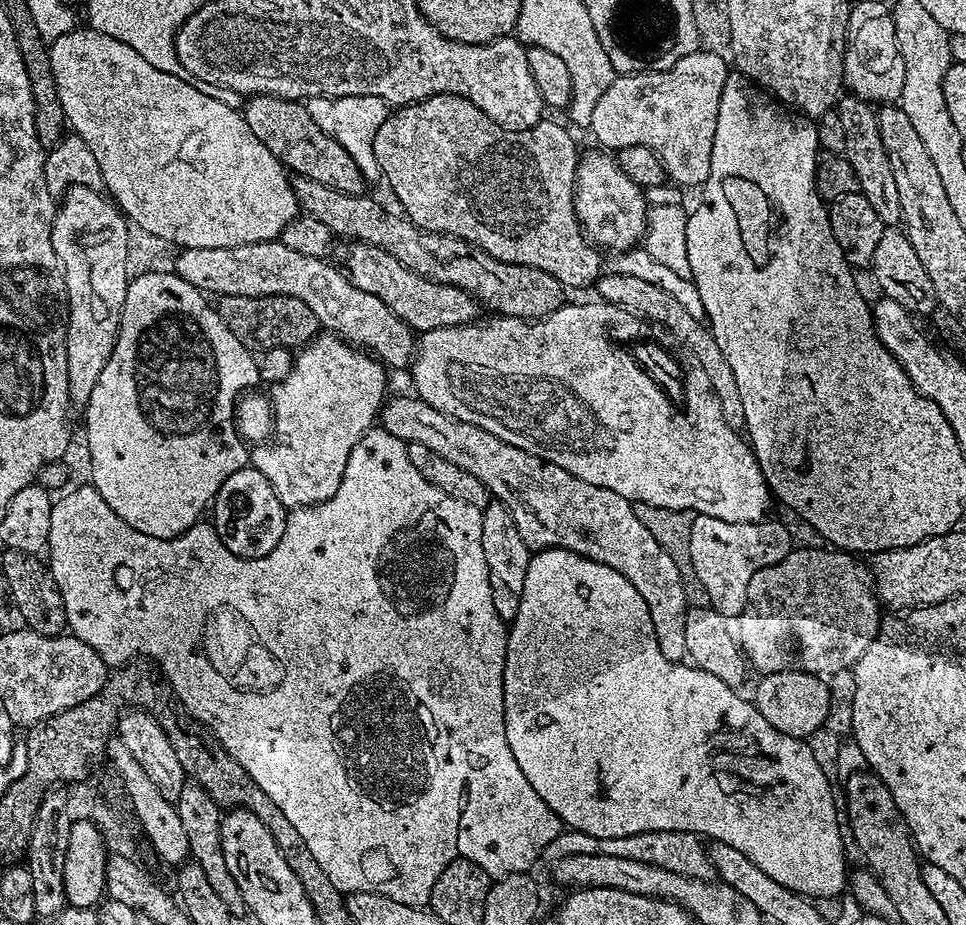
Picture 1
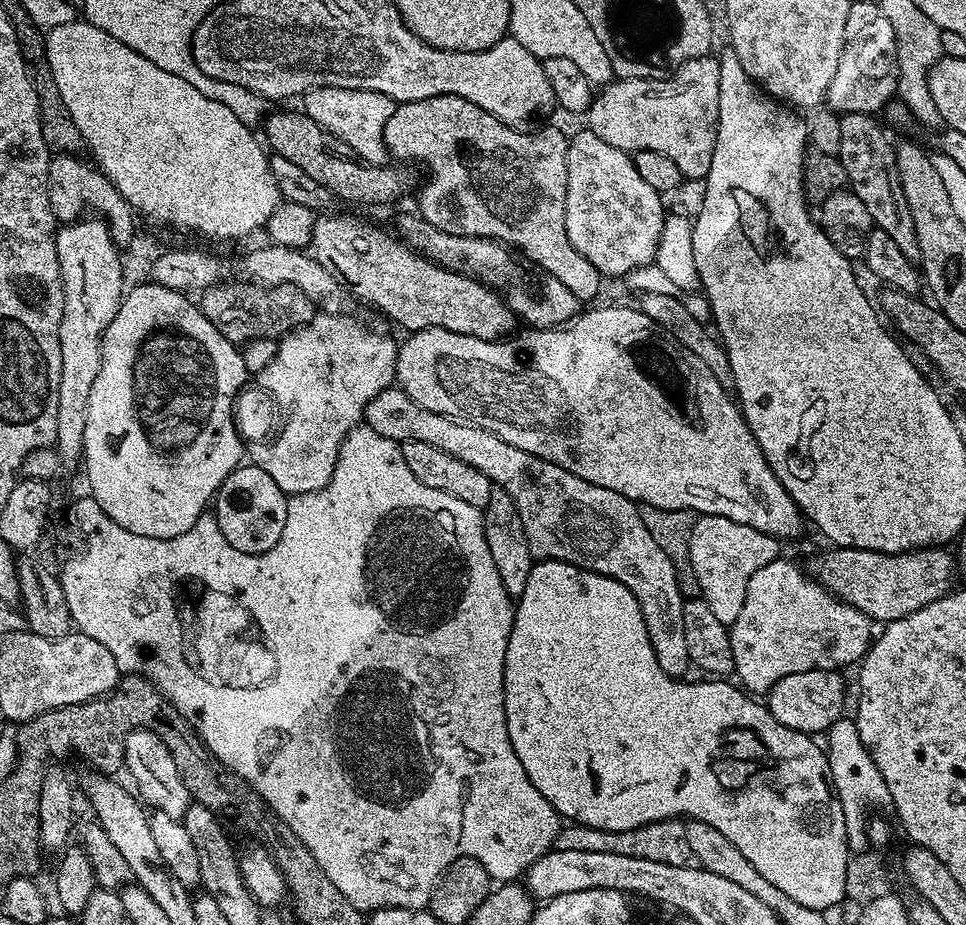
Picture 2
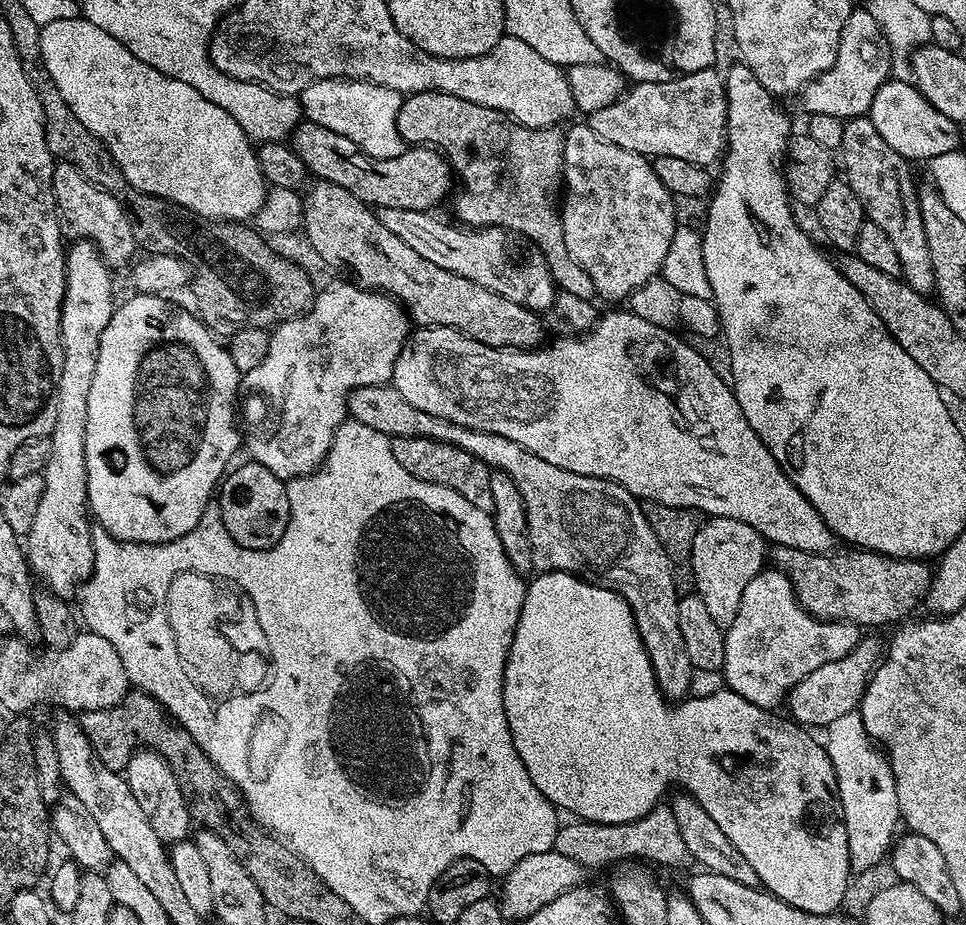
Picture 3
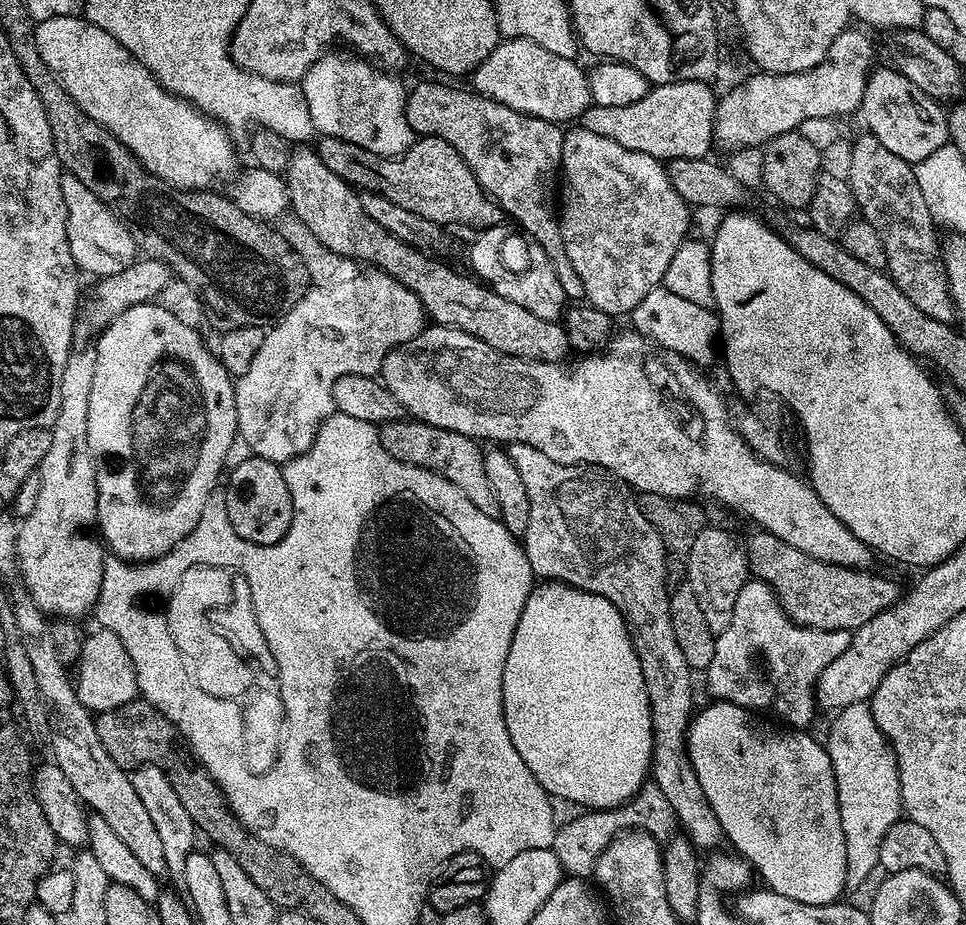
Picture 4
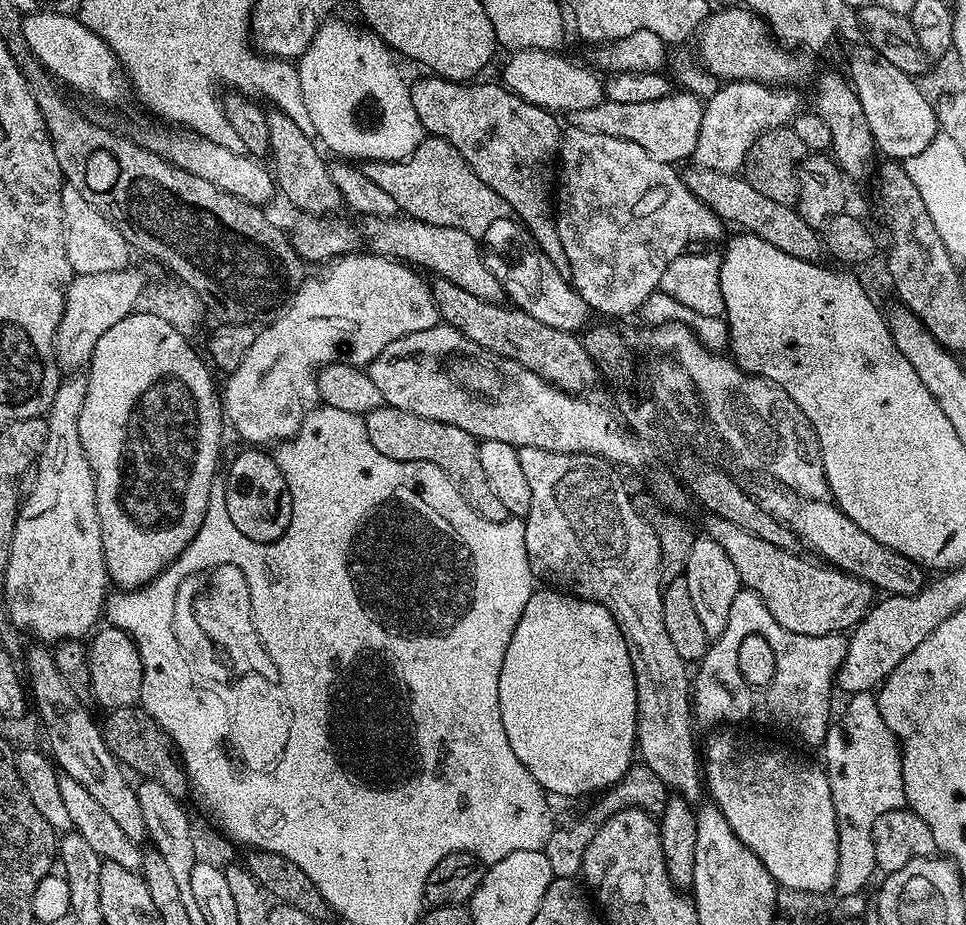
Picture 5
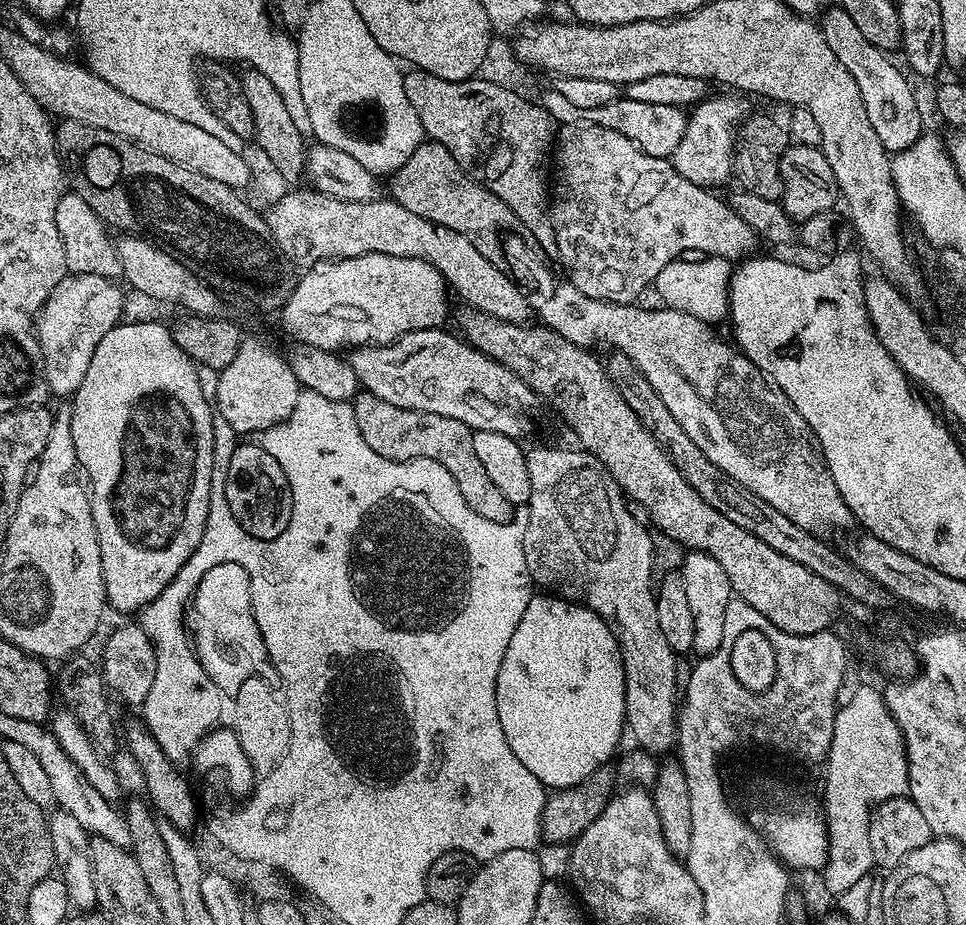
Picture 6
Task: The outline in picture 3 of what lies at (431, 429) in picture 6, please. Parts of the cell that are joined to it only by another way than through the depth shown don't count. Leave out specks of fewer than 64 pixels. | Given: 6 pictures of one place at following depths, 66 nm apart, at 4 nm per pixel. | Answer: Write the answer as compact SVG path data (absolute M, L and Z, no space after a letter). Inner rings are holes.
M394 436L391 437L391 442L394 458L405 470L410 470L410 474L414 474L414 478L422 478L426 482L434 482L438 486L446 486L450 490L462 494L462 498L466 498L466 502L471 502L474 506L478 506L478 510L491 513L494 506L494 494L490 491L490 474L493 469L489 468L486 462L474 458L474 454L470 454L458 446L447 444L446 442L438 442L430 438L402 438L401 436Z

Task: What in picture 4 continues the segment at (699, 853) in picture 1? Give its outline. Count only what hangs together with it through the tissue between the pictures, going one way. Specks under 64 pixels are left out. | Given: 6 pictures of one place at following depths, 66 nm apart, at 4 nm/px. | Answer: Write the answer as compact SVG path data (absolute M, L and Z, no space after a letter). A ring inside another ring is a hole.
M654 782L645 783L629 803L617 809L584 810L579 814L581 816L576 816L565 824L563 821L557 827L551 846L558 862L564 867L565 873L572 878L588 878L595 873L598 858L617 836L618 829L647 832L653 840L667 842L672 839L678 828L674 806L670 806L666 794L662 794L662 790L658 790Z

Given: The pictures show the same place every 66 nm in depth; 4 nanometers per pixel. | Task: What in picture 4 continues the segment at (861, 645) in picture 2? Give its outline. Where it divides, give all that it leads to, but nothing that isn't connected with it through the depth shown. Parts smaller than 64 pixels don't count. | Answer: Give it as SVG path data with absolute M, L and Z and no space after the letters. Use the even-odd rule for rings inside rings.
M749 578L742 590L738 590L738 602L734 602L734 618L730 618L730 626L726 626L726 630L722 630L716 637L714 659L706 669L708 688L716 700L728 700L731 704L756 714L773 712L778 719L788 723L785 725L796 730L808 730L813 727L812 719L818 713L818 678L822 670L826 670L826 666L830 666L830 662L834 662L834 658L838 658L838 654L842 654L842 650L850 646L851 641L852 632L846 630L818 630L795 624L782 610L772 587L761 580Z

